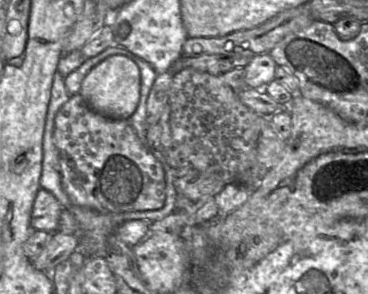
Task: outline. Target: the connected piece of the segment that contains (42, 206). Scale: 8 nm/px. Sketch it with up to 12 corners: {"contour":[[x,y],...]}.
{"contour":[[39,189],[31,226],[53,233],[64,207],[49,191]]}

